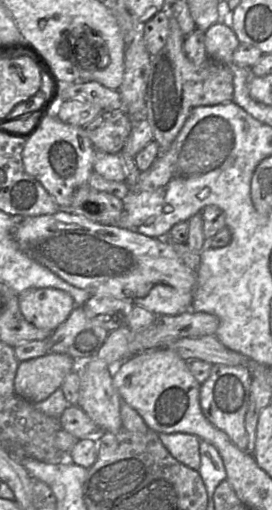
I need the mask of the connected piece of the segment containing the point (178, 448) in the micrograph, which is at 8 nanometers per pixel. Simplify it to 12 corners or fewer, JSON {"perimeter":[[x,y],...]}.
{"perimeter":[[158,433],[170,454],[198,471],[199,441],[193,434]]}

